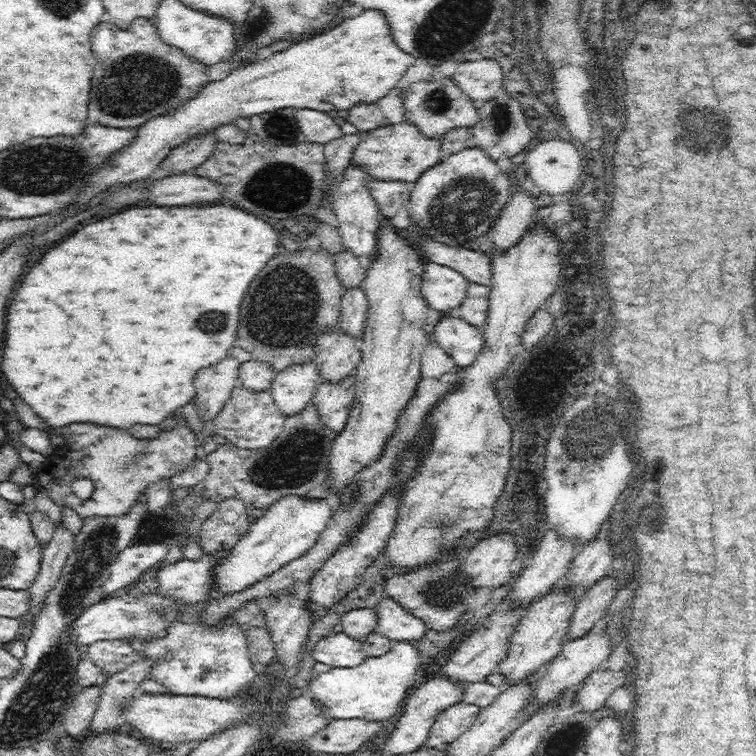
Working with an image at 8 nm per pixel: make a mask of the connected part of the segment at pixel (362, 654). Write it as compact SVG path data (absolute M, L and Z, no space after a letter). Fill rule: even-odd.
M340 632L335 636L321 638L309 655L313 662L322 662L331 667L352 668L362 664L369 656L362 641Z

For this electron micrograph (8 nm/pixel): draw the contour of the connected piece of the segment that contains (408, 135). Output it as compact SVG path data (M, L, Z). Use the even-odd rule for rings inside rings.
M404 119L402 123L389 124L369 131L366 140L356 146L350 164L361 168L369 177L416 182L430 166L436 166L443 156L440 139L426 138L413 124Z

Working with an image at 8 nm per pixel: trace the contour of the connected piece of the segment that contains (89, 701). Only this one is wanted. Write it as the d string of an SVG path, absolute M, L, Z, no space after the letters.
M89 686L74 697L72 706L66 711L62 722L66 736L77 740L83 737L100 702L100 694L100 687Z

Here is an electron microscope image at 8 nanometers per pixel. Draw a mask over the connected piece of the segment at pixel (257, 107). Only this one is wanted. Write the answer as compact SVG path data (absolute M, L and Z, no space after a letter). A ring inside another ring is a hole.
M366 10L360 16L346 20L342 24L338 24L337 20L330 29L318 34L315 38L294 42L287 50L264 53L254 59L253 63L230 72L224 80L203 86L196 96L189 98L188 101L182 101L180 106L169 113L145 120L144 124L137 128L134 142L130 146L126 146L124 150L114 153L113 157L110 157L105 165L102 165L101 169L98 169L91 176L87 187L79 192L74 203L88 204L90 198L94 198L98 192L104 192L108 188L116 190L123 184L128 185L138 180L150 178L154 174L154 170L161 166L161 162L175 147L181 146L199 134L213 132L222 124L233 123L234 118L242 116L249 118L256 116L256 114L264 114L270 110L280 110L286 107L306 108L326 113L336 109L350 110L358 102L367 102L368 104L378 102L392 88L396 88L398 81L414 64L414 61L414 55L408 54L398 47L398 43L392 37L390 23L388 23L386 15L380 10Z

